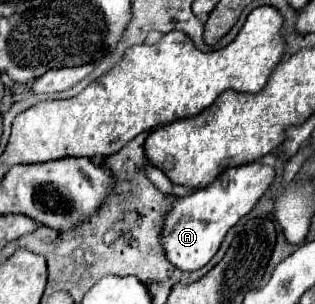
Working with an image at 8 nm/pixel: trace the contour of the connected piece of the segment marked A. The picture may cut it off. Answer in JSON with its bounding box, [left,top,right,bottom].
[162,162,274,270]

